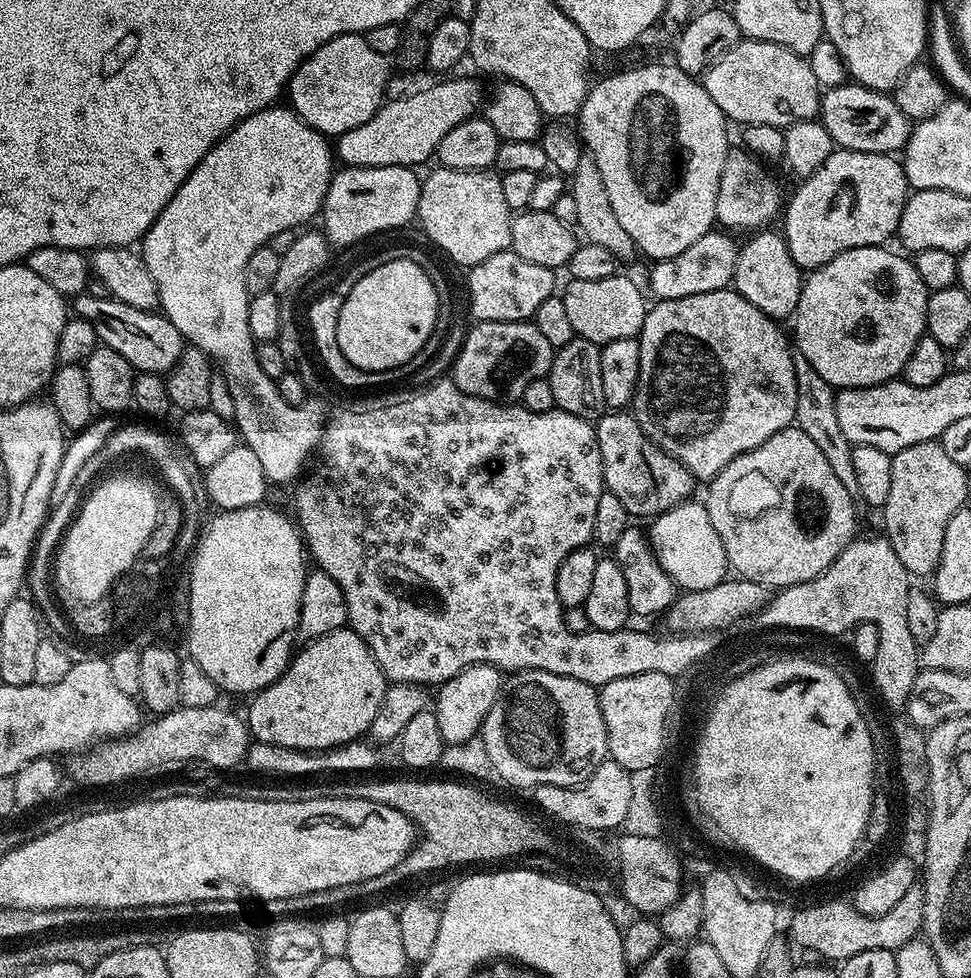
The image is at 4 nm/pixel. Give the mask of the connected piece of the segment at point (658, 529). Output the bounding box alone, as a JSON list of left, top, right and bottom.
[650,502,729,592]

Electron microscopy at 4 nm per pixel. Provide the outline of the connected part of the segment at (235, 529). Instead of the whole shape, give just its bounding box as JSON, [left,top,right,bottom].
[192,504,306,697]

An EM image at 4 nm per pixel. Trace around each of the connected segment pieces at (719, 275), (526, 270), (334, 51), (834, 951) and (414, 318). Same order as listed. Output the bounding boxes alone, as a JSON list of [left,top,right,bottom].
[[646,230,738,300],[467,251,557,322],[286,32,389,138],[790,887,924,962],[338,259,438,373]]

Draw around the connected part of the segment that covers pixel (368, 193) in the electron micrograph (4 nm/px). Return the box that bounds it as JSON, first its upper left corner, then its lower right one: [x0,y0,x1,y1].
[322,166,421,245]

